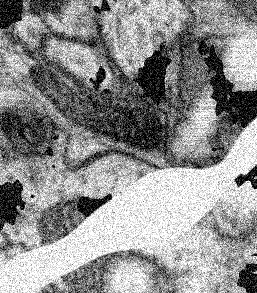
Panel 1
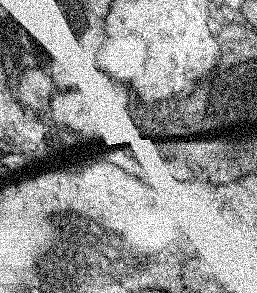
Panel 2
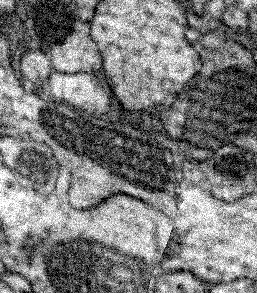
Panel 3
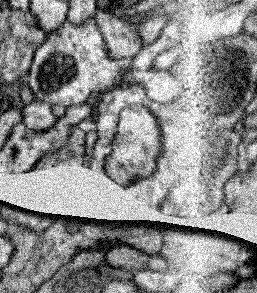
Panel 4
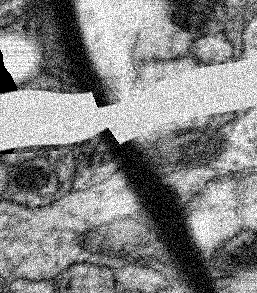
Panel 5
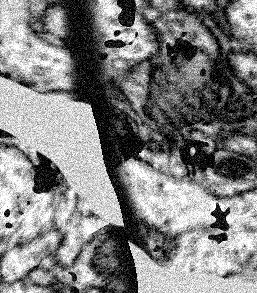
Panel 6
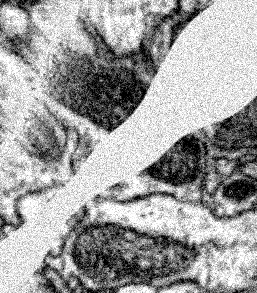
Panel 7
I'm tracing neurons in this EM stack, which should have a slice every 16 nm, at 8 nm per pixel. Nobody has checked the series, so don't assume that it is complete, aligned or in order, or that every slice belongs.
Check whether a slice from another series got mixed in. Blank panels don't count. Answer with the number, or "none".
4

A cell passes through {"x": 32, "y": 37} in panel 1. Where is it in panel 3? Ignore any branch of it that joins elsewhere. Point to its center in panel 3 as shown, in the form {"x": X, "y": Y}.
{"x": 36, "y": 67}

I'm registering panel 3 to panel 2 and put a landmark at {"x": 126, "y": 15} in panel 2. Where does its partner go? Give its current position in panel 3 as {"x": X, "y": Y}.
{"x": 106, "y": 25}

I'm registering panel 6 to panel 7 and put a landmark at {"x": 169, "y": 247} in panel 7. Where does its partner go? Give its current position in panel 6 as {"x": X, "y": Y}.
{"x": 150, "y": 234}

